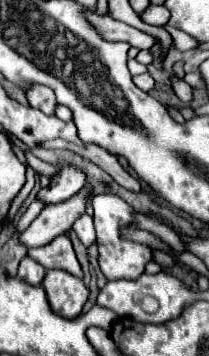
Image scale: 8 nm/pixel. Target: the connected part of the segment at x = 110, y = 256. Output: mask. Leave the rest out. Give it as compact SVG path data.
M95 194L93 196L93 220L95 220L95 232L99 242L99 266L107 280L117 278L137 278L143 274L145 264L153 258L151 248L145 244L137 244L131 240L121 240L119 228L125 224L133 224L133 208L121 200L115 194Z

